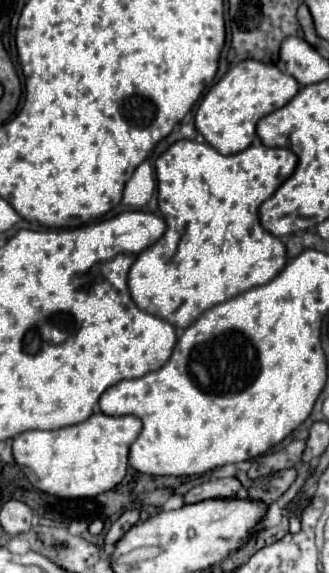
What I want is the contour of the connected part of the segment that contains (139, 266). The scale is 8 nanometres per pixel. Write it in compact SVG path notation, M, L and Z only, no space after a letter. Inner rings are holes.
M184 139L176 141L174 145L170 145L170 149L164 151L156 159L158 206L159 211L162 211L162 215L166 219L168 229L166 229L164 237L160 237L160 241L156 241L152 247L144 249L144 253L140 253L138 259L134 261L134 265L130 267L128 287L130 287L134 303L142 311L146 311L150 315L156 315L156 317L164 317L166 321L172 321L172 317L176 315L176 311L180 307L180 323L174 323L174 325L180 327L180 329L186 329L188 325L192 325L192 321L196 321L196 317L200 317L200 313L204 313L204 309L210 309L212 305L216 305L216 301L228 301L228 297L236 297L236 293L242 293L244 289L252 289L252 285L266 285L268 281L272 281L272 277L276 277L276 273L280 273L280 269L284 269L284 265L286 265L286 245L276 235L268 233L260 225L258 209L294 173L296 161L298 161L298 157L290 149L276 149L276 147L264 147L264 145L250 145L248 149L240 151L240 153L234 153L234 155L222 155L216 149L212 149L212 145L196 140Z

